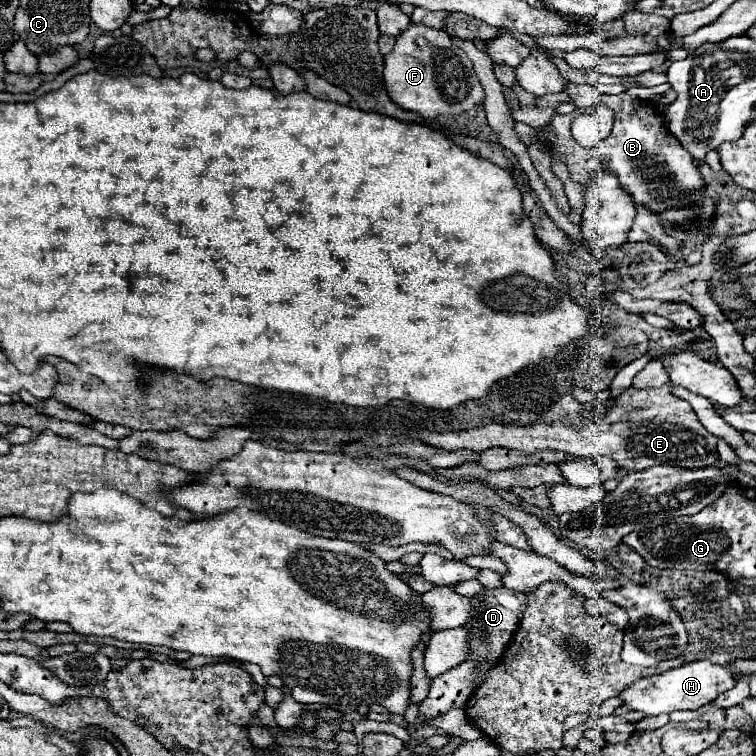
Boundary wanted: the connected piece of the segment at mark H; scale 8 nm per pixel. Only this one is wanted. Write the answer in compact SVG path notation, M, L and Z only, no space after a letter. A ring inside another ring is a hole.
M693 661L685 663L677 669L665 671L661 675L645 677L631 687L627 687L619 697L625 701L625 707L633 711L641 711L645 715L661 715L679 709L699 709L711 701L715 701L721 693L735 687L735 675L729 667L717 665L711 661Z

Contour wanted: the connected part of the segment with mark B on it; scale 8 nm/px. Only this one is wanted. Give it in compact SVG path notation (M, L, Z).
M625 91L619 95L601 95L601 103L605 103L615 113L615 125L611 135L599 143L599 147L581 147L571 137L569 125L577 117L577 111L569 115L555 115L549 127L555 133L555 141L551 143L551 159L561 159L569 169L569 179L587 187L595 173L611 171L617 175L625 193L631 195L635 205L647 207L657 215L663 225L673 225L681 231L695 233L705 229L713 221L717 197L709 197L705 193L705 181L699 173L693 157L673 139L669 129L665 127L663 115L659 115L651 101L637 99Z

